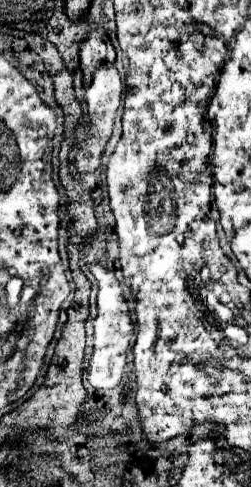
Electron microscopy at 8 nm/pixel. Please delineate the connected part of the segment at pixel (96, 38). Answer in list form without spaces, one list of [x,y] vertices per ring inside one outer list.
[[[102,28],[94,30],[90,34],[90,38],[84,40],[80,46],[80,62],[82,62],[80,70],[84,74],[84,88],[90,86],[92,76],[100,68],[100,64],[114,62],[114,58],[116,58],[116,52],[114,52],[106,32]]]

